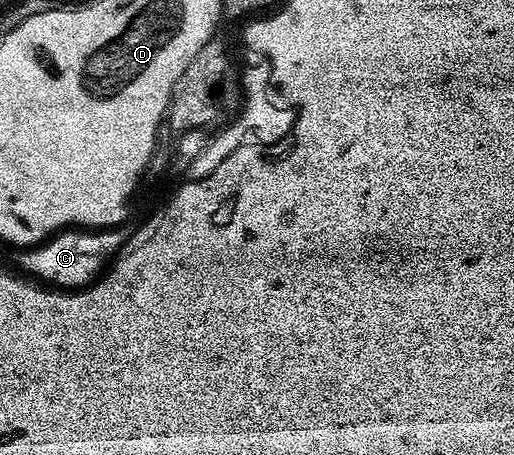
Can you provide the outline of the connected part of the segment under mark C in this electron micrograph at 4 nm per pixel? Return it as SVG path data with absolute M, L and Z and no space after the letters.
M70 222L67 226L59 226L45 232L45 237L39 242L24 245L18 251L21 253L17 256L17 264L22 268L20 269L22 273L30 272L25 274L30 277L38 276L33 278L46 285L56 286L61 290L77 290L88 285L110 263L111 258L116 257L126 247L127 241L137 227L123 226L119 230L101 232L97 230L97 224L82 226L80 222Z

